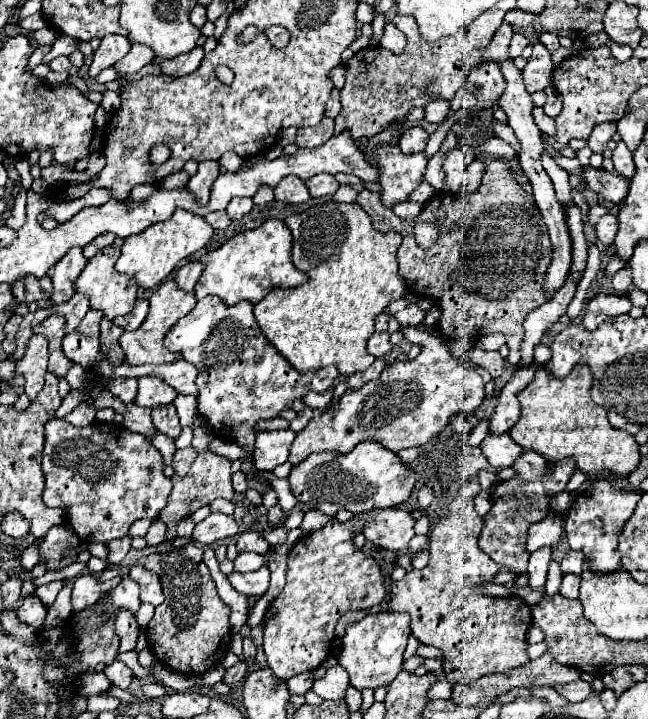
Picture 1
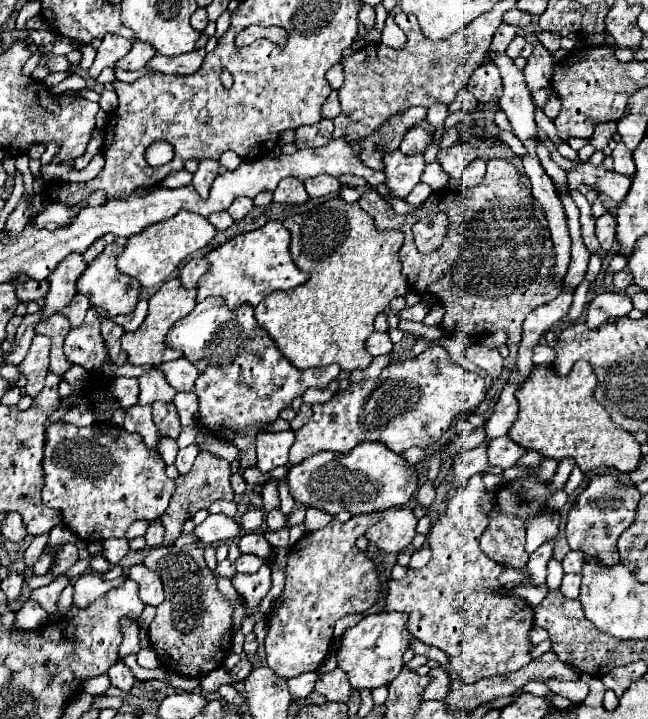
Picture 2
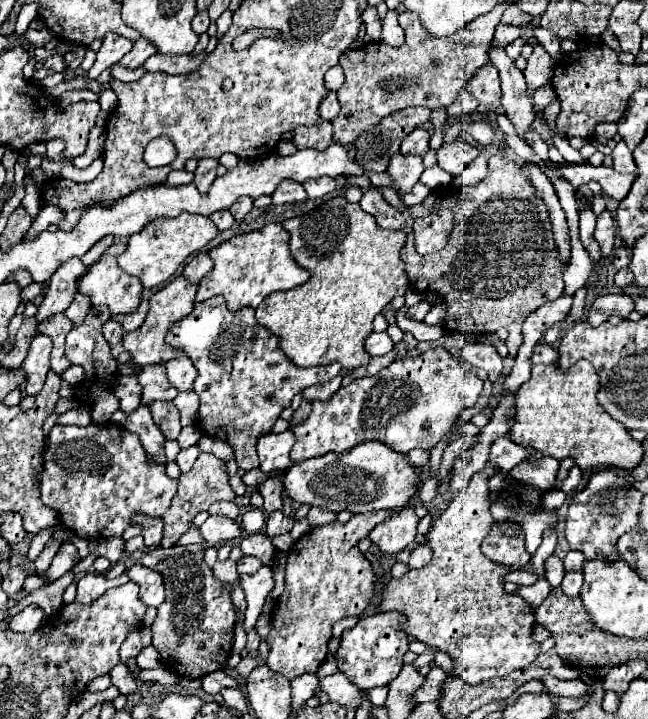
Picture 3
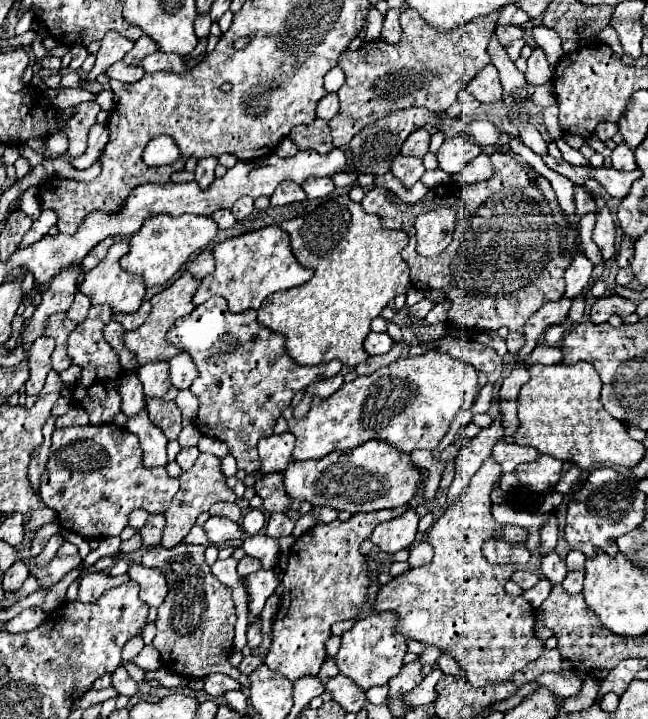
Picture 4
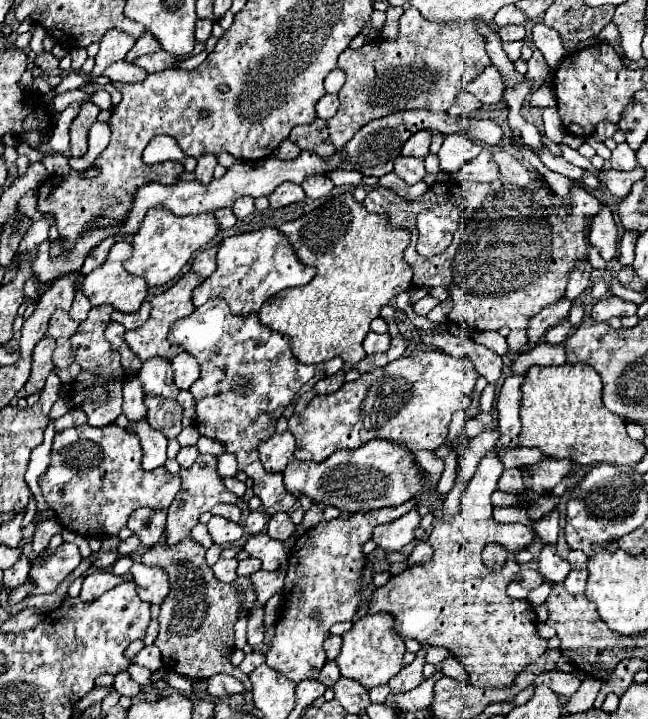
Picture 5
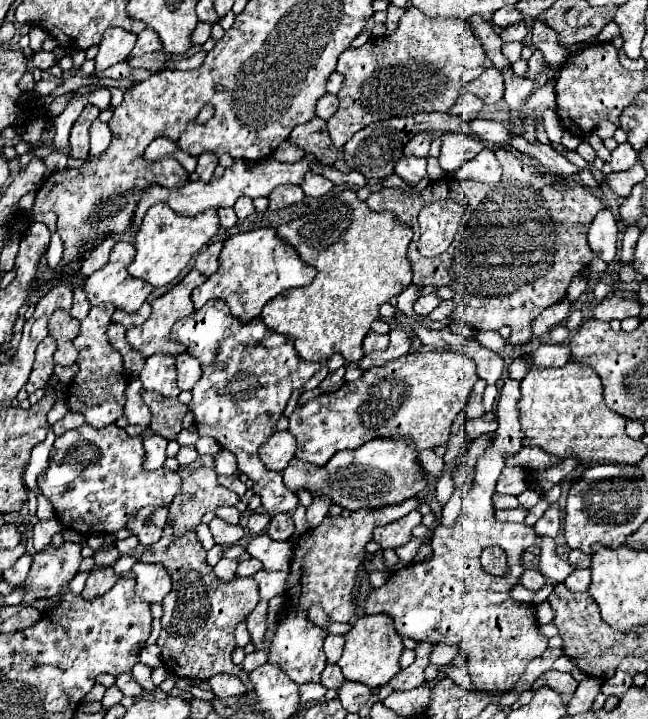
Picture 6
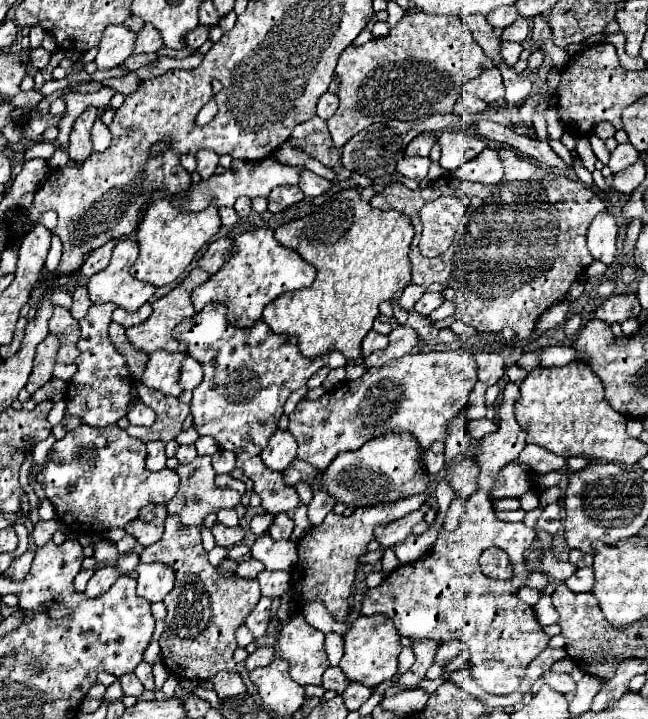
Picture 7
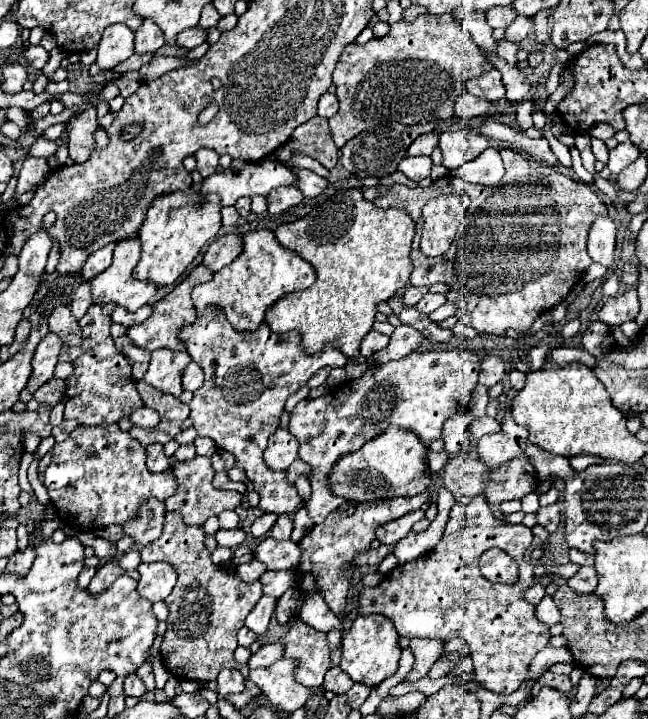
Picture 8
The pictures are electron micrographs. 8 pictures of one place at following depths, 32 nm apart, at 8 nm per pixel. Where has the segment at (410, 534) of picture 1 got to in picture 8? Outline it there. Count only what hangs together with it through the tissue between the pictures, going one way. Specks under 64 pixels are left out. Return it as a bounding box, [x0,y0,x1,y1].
[376,510,424,546]

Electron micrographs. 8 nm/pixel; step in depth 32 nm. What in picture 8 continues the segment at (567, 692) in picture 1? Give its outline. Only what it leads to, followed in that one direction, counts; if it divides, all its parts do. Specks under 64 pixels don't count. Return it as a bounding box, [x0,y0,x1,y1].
[532,672,574,692]

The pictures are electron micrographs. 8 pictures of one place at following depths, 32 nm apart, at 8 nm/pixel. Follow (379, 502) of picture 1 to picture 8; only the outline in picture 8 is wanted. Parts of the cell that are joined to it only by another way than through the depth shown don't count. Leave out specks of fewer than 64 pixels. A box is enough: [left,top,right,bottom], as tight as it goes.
[286,428,430,504]

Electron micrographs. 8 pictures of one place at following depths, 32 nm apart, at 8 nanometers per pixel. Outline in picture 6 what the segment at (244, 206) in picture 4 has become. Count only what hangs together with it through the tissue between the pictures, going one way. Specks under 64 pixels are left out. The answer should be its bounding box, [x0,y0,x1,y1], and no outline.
[234,196,254,218]

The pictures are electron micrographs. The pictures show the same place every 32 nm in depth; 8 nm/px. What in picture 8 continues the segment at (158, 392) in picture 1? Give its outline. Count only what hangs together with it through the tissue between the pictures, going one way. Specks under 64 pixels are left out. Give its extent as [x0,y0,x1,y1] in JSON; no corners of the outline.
[144,350,190,396]

